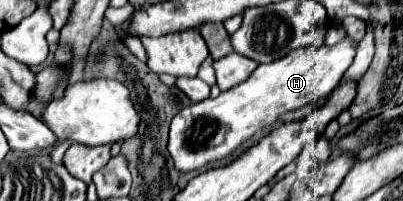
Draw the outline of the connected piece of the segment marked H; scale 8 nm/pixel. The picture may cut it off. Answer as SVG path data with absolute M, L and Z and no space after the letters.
M350 37L334 47L300 47L282 59L260 65L246 81L222 91L218 97L208 97L184 107L170 125L168 151L172 151L174 167L188 173L198 171L212 161L226 159L228 155L238 153L258 131L278 123L284 113L330 95L342 73L350 67L354 53L356 43Z

